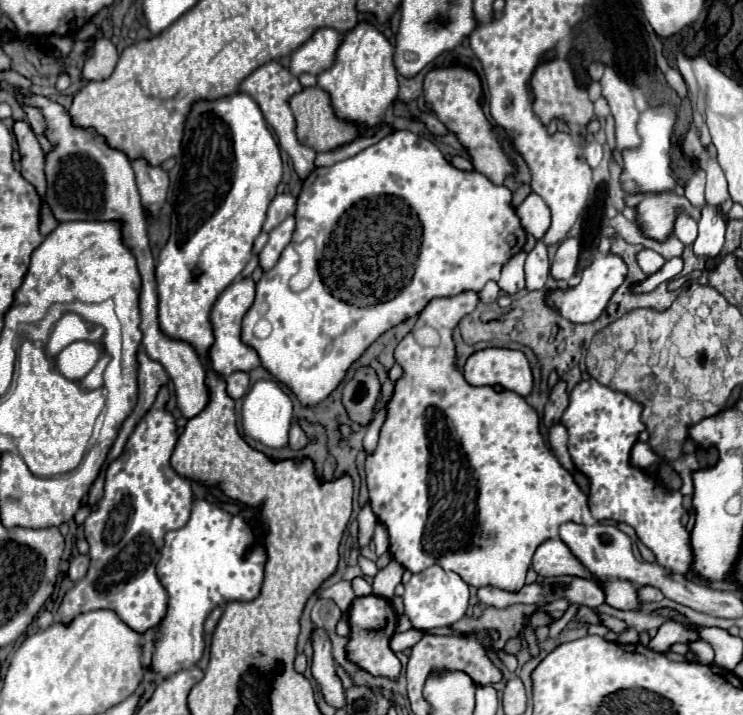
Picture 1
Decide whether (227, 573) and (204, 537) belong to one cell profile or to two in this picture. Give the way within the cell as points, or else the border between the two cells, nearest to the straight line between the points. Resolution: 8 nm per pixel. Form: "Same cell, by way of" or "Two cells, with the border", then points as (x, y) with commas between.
Same cell, by way of (219, 542)

